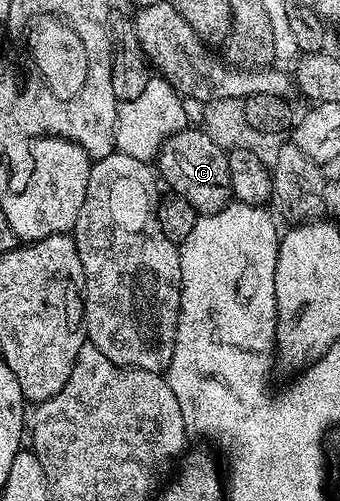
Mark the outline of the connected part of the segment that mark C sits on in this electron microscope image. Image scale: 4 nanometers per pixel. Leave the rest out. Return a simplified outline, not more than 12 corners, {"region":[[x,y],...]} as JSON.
{"region":[[173,131],[158,175],[200,215],[233,202],[228,151]]}

